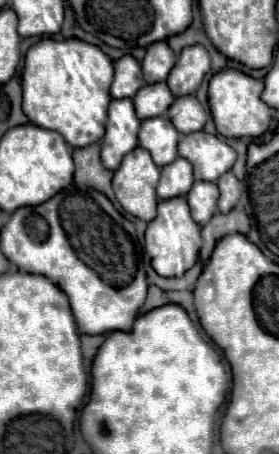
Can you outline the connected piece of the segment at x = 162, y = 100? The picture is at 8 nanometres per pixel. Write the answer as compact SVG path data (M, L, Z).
M162 83L162 85L144 85L134 97L134 107L136 107L138 119L162 117L172 103L174 103L174 95L170 93L166 83Z

